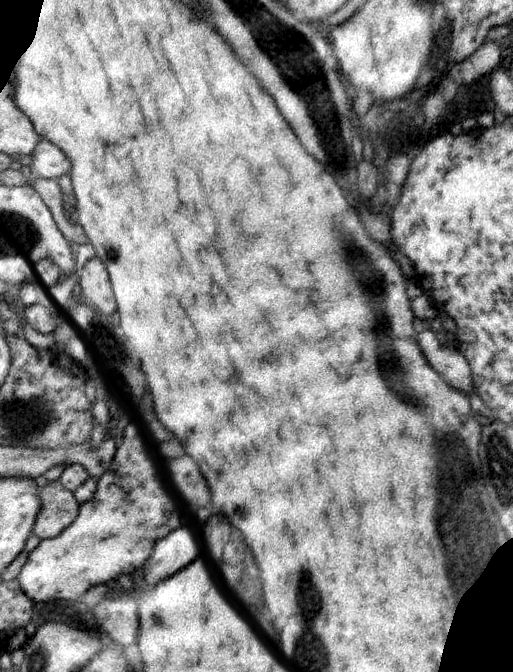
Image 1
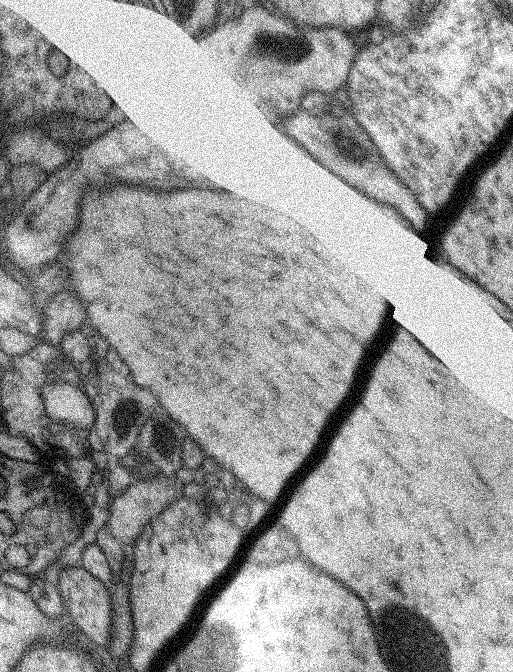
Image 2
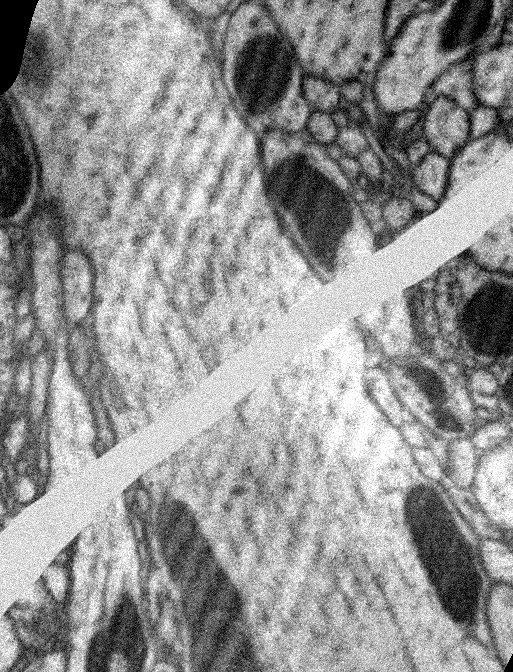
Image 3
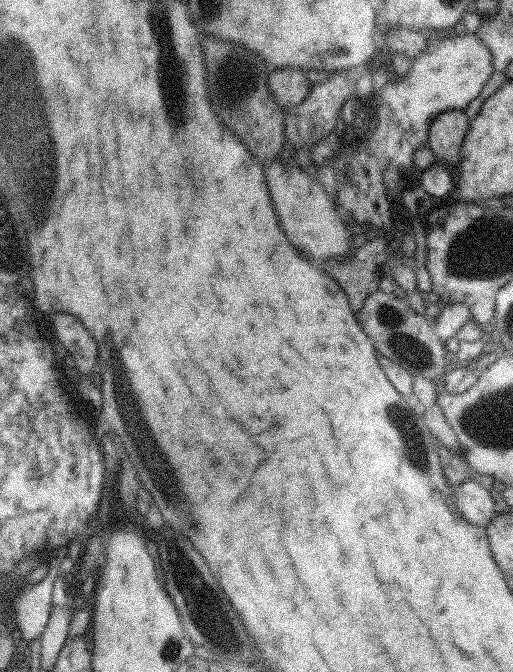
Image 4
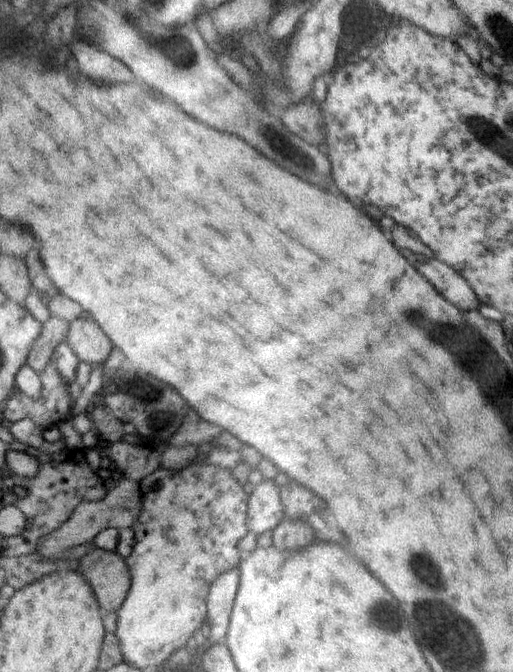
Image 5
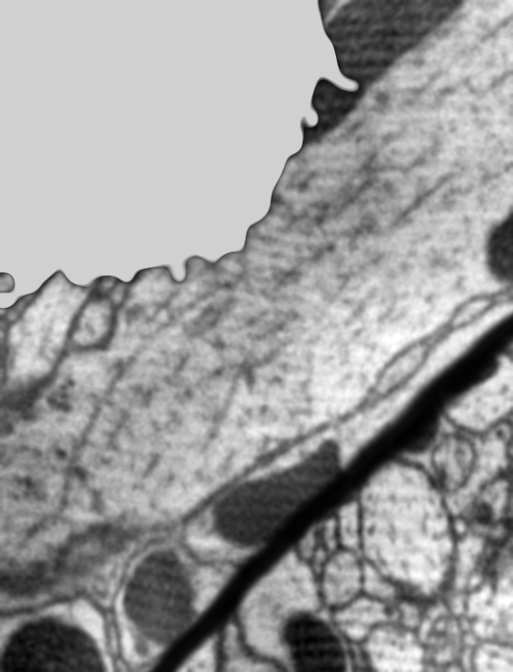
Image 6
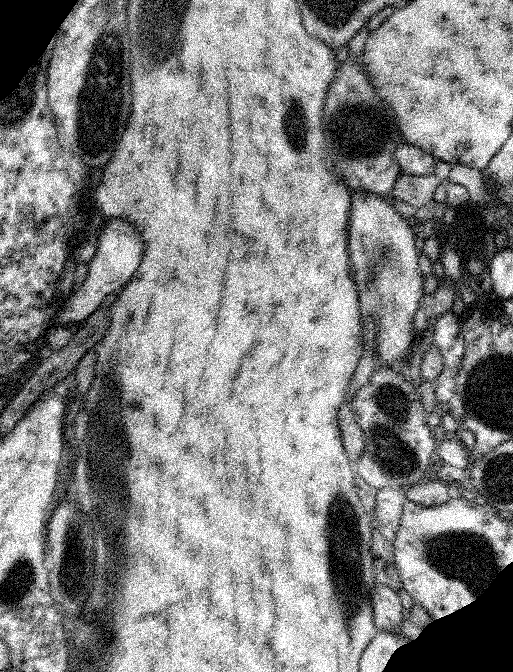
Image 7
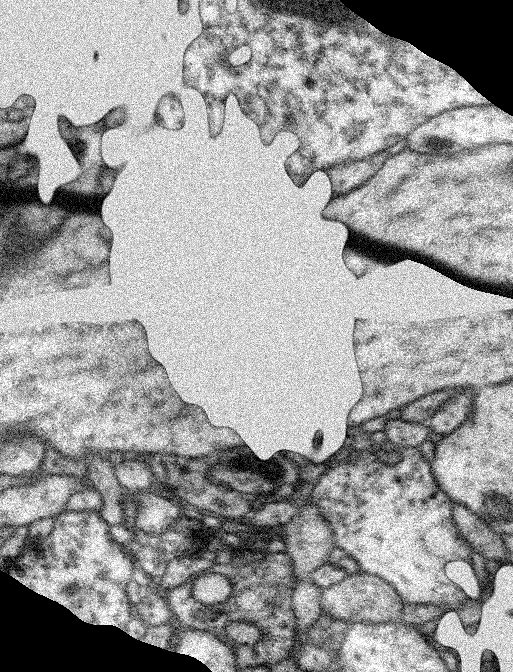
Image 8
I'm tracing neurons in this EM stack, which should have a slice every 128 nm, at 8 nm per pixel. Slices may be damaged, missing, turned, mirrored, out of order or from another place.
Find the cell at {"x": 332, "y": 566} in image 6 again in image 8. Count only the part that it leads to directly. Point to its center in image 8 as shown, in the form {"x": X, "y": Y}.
{"x": 361, "y": 596}

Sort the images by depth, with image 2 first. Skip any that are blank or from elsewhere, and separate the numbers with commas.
2, 8, 5, 1, 4, 7, 3, 6

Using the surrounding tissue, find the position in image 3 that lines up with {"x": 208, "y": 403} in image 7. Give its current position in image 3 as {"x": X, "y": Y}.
{"x": 247, "y": 440}

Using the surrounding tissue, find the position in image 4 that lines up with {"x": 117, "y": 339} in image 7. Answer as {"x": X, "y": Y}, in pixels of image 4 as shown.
{"x": 128, "y": 411}

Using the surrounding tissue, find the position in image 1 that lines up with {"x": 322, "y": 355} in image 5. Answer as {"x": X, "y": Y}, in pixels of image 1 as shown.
{"x": 277, "y": 378}

